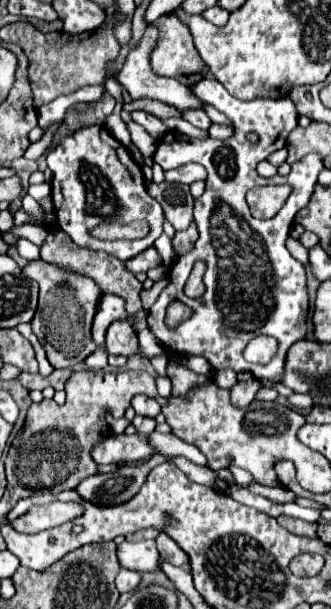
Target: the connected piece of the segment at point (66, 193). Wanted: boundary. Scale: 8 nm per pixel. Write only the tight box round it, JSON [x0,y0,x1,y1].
[46,125,164,261]

